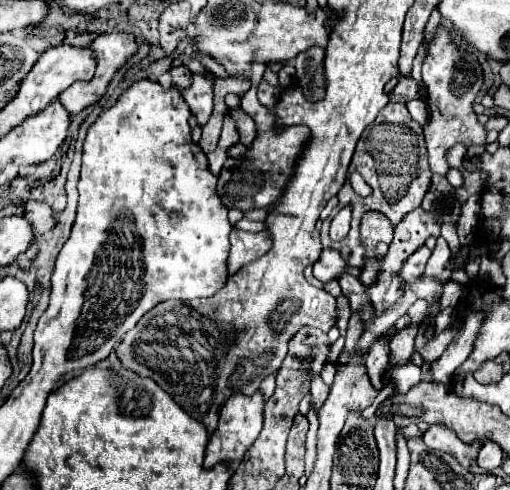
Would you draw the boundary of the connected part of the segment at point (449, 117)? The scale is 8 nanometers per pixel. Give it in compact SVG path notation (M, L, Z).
M438 29L434 35L434 41L430 45L430 51L422 65L422 79L428 87L428 113L430 119L424 125L424 137L428 147L428 161L432 175L446 175L448 163L444 159L444 153L456 145L472 145L472 143L486 143L486 131L476 121L476 115L472 111L472 103L476 93L480 91L484 77L482 67L470 53L460 53L452 43L444 29Z

